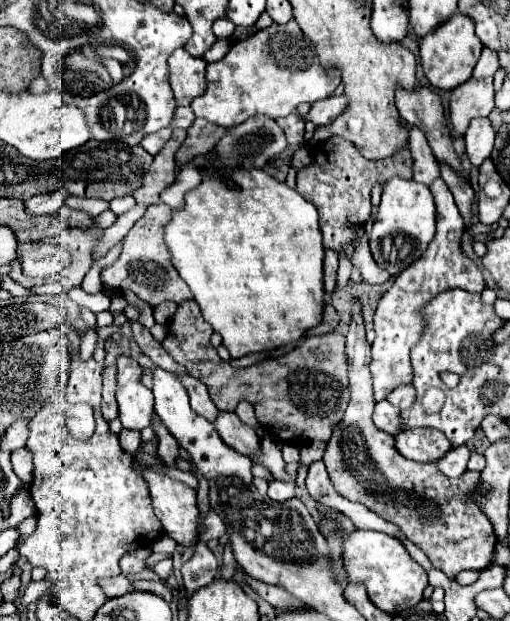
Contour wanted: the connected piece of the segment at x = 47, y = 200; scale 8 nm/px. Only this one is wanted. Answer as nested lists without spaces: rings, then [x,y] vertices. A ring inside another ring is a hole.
[[[59,189],[59,191],[53,191],[53,193],[47,193],[47,195],[37,195],[37,197],[31,197],[25,201],[25,211],[29,215],[51,215],[51,213],[57,213],[59,207],[63,205],[63,201],[67,199],[67,191],[65,189]]]

